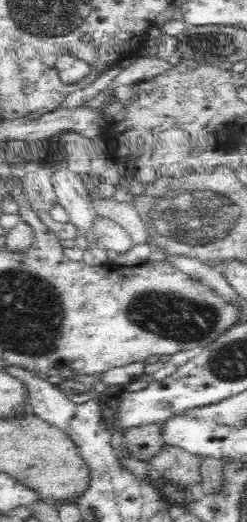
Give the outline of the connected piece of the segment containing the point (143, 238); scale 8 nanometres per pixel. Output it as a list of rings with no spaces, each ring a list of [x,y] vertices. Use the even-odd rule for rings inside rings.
[[[95,198],[91,201],[98,216],[119,222],[129,233],[132,242],[136,242],[136,244],[147,243],[148,229],[145,227],[133,203],[129,201],[118,202],[111,198]]]

